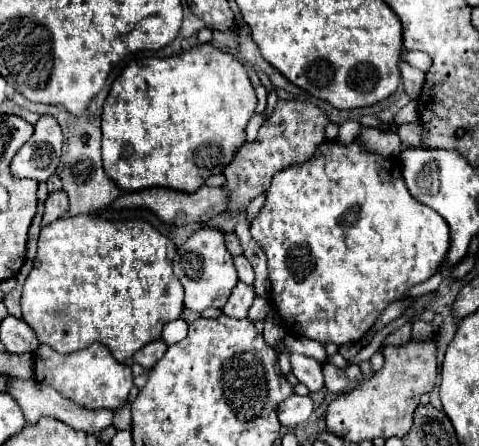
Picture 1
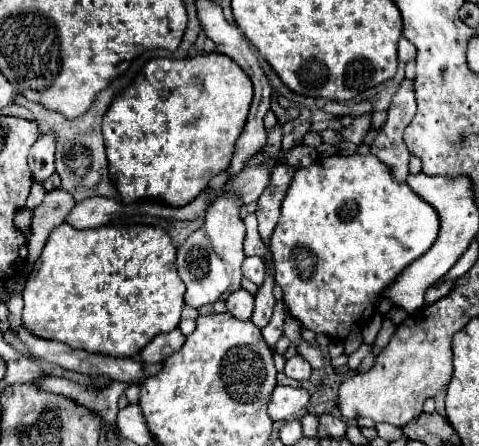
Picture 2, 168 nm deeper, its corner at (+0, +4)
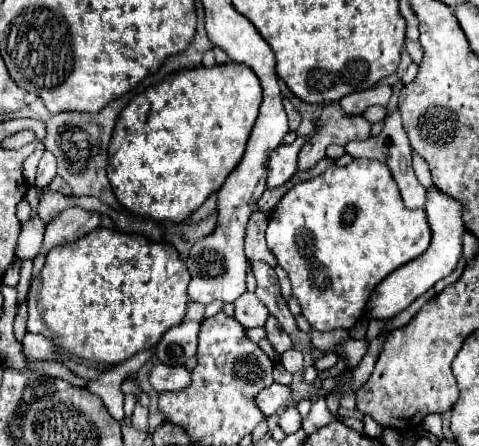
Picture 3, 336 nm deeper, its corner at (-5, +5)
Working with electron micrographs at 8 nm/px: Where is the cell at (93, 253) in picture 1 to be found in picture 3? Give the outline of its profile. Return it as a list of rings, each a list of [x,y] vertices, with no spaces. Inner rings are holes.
[[[99,227],[81,239],[53,247],[47,253],[45,267],[29,287],[27,331],[45,335],[67,355],[75,355],[93,363],[97,361],[101,365],[117,365],[139,351],[155,347],[167,329],[183,321],[189,303],[187,283],[189,271],[173,245],[165,241],[155,243],[145,235]]]

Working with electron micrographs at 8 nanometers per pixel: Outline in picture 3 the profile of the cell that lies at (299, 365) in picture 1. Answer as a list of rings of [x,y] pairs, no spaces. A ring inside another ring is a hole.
[[[289,349],[281,355],[281,363],[283,367],[289,371],[289,373],[299,373],[305,369],[305,361],[303,361],[303,355],[299,349]]]

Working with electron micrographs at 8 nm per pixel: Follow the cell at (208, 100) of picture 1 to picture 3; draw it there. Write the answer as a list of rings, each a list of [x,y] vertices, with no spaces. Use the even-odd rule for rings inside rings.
[[[233,61],[171,73],[159,85],[133,97],[133,101],[119,113],[109,143],[107,177],[119,203],[137,215],[153,217],[157,221],[185,221],[211,193],[221,189],[225,177],[241,161],[247,137],[257,119],[259,103],[259,79],[247,65]]]

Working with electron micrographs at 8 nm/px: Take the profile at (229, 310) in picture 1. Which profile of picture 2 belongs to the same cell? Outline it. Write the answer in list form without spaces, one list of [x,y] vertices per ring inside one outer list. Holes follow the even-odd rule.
[[[244,288],[236,290],[234,294],[230,294],[230,298],[226,300],[228,312],[238,318],[238,320],[250,320],[252,310],[254,310],[254,296],[248,294]]]

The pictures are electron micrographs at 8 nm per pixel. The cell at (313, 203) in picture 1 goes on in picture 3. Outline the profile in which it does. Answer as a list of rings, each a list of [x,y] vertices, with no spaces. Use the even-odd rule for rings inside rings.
[[[355,159],[345,167],[331,165],[321,175],[299,181],[277,203],[267,227],[267,245],[279,265],[287,271],[293,297],[299,301],[303,317],[317,331],[351,329],[361,317],[365,317],[367,301],[373,289],[389,273],[417,259],[429,247],[431,237],[425,211],[407,209],[387,165],[371,159]]]

